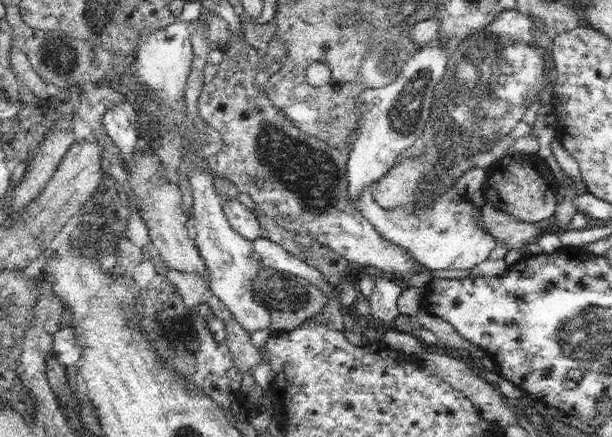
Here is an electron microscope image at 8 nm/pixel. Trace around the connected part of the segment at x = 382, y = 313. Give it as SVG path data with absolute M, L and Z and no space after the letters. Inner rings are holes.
M380 273L374 281L369 299L373 317L381 321L391 321L399 316L397 301L401 295L402 289L393 282L393 278Z

